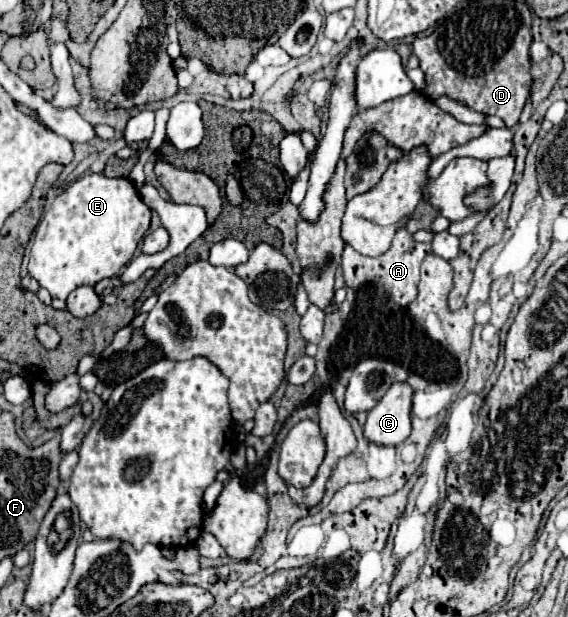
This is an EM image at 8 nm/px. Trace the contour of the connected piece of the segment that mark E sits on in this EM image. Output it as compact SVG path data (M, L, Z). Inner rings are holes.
M88 174L68 186L60 196L56 196L52 208L42 216L34 232L28 272L32 278L38 280L40 286L44 286L52 294L52 298L66 300L66 296L78 286L94 286L98 280L112 278L114 274L118 274L132 260L138 242L150 228L150 218L152 210L142 202L136 186L128 178Z

